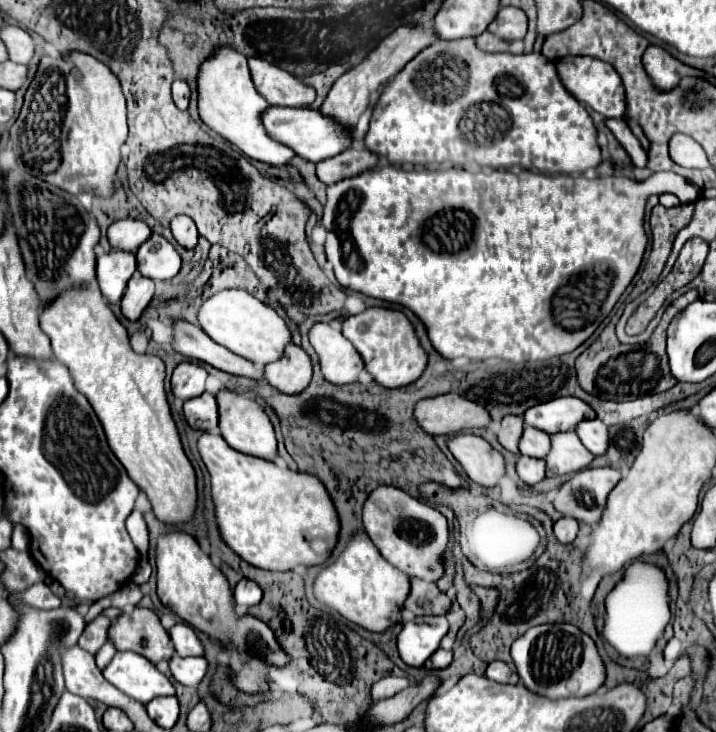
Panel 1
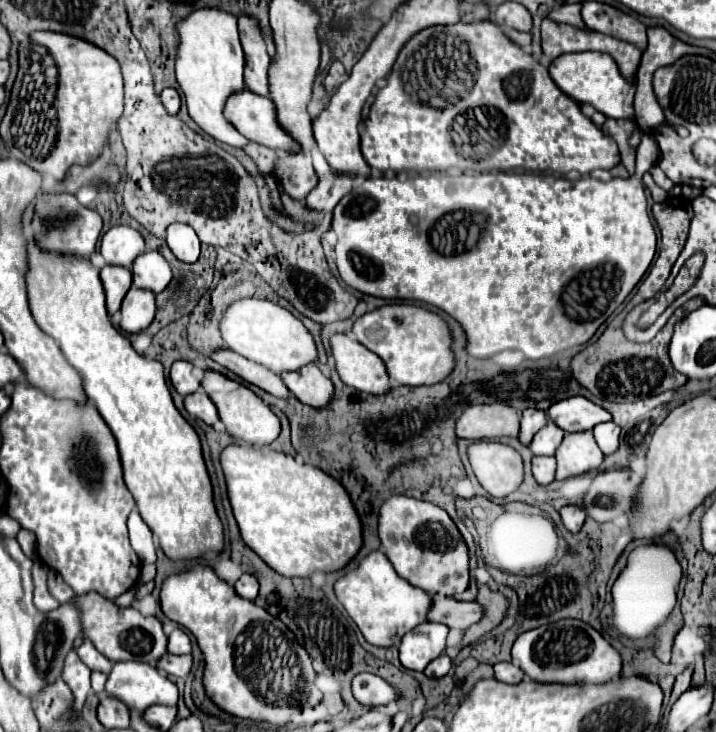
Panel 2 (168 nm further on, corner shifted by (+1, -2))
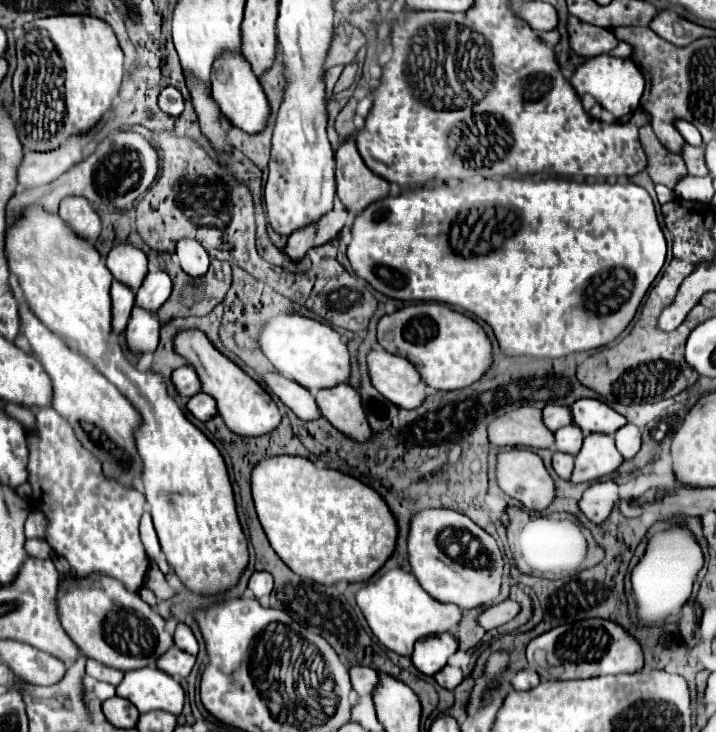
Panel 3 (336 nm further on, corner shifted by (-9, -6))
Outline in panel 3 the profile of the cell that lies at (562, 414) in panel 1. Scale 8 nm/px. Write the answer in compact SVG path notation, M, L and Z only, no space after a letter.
M580 399L572 405L574 423L584 433L616 433L628 421L598 399Z

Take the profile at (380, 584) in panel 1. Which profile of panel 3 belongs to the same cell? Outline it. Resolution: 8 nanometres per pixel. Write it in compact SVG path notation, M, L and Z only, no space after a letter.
M392 569L384 573L378 581L360 589L356 595L356 601L372 633L378 637L378 641L386 649L398 655L406 655L406 657L412 655L414 643L422 637L436 635L442 631L450 631L452 635L456 635L458 623L462 619L462 609L458 605L438 603L420 587L420 583L416 581L412 573L402 571L402 569Z

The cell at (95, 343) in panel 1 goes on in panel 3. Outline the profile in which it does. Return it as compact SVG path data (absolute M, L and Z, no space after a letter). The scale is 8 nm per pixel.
M42 205L24 207L20 219L16 219L16 227L8 227L6 231L6 259L10 271L16 275L16 281L24 293L24 299L30 311L54 333L70 337L78 343L78 351L88 357L94 367L108 377L122 393L132 401L132 405L142 415L142 427L136 431L136 447L144 461L144 495L150 505L150 515L154 519L154 527L160 539L160 547L178 575L178 579L198 595L218 595L232 589L242 573L248 567L248 541L238 521L236 503L232 497L232 485L228 479L226 463L214 443L194 427L186 415L180 411L176 401L166 393L164 381L160 375L150 371L138 371L130 365L122 353L122 349L112 343L112 305L110 305L110 285L112 273L104 265L104 259L94 249L92 243L72 235L68 227L64 227L64 219L58 213L46 211Z

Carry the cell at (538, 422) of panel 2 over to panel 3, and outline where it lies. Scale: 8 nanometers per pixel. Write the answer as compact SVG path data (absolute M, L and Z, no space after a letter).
M546 405L542 411L544 423L550 431L558 431L564 425L572 423L572 411L570 407L560 407L560 405Z

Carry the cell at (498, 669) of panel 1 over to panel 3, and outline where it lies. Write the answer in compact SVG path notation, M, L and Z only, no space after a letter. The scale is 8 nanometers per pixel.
M532 669L518 671L516 677L512 679L512 685L516 691L528 691L528 689L536 687L538 683L540 683L540 675L536 675L536 671L532 671Z

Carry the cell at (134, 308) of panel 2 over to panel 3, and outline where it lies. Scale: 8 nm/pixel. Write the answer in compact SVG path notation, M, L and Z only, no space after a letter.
M134 307L128 327L126 327L126 343L134 355L152 353L158 347L158 329L160 321L152 311L144 311Z

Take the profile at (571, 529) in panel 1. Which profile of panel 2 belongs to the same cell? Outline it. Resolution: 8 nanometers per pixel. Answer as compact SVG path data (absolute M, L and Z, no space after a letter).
M566 505L560 509L560 517L562 517L562 525L570 531L570 533L578 533L584 519L586 519L586 513L574 505Z

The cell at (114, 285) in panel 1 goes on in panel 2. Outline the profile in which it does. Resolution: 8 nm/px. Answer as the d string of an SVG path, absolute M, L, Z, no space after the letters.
M106 265L100 271L100 279L102 279L104 291L106 291L106 307L108 307L108 313L114 315L120 309L120 303L122 303L126 291L132 285L132 273L126 267Z

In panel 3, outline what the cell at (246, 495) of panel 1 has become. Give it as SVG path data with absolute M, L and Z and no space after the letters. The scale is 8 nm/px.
M280 455L254 467L252 497L278 557L296 575L320 585L368 581L394 553L398 527L388 503L352 475L320 469L306 457Z

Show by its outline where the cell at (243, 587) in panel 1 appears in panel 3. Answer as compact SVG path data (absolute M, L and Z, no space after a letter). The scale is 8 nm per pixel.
M256 571L252 577L250 577L250 583L248 583L248 589L254 593L254 597L264 597L264 595L270 595L272 591L272 575L266 573L266 571Z

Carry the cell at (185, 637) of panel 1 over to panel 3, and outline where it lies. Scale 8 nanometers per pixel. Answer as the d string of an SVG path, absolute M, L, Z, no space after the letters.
M178 623L176 631L174 631L174 645L190 655L196 655L198 653L198 641L192 633L192 629L186 625L186 623Z

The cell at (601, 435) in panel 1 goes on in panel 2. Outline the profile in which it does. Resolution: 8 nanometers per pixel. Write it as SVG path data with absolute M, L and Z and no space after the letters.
M612 421L600 423L600 425L596 425L592 429L592 433L594 433L594 441L598 443L598 447L600 447L600 451L604 455L610 455L610 453L614 453L618 449L620 427L616 423L612 423Z

